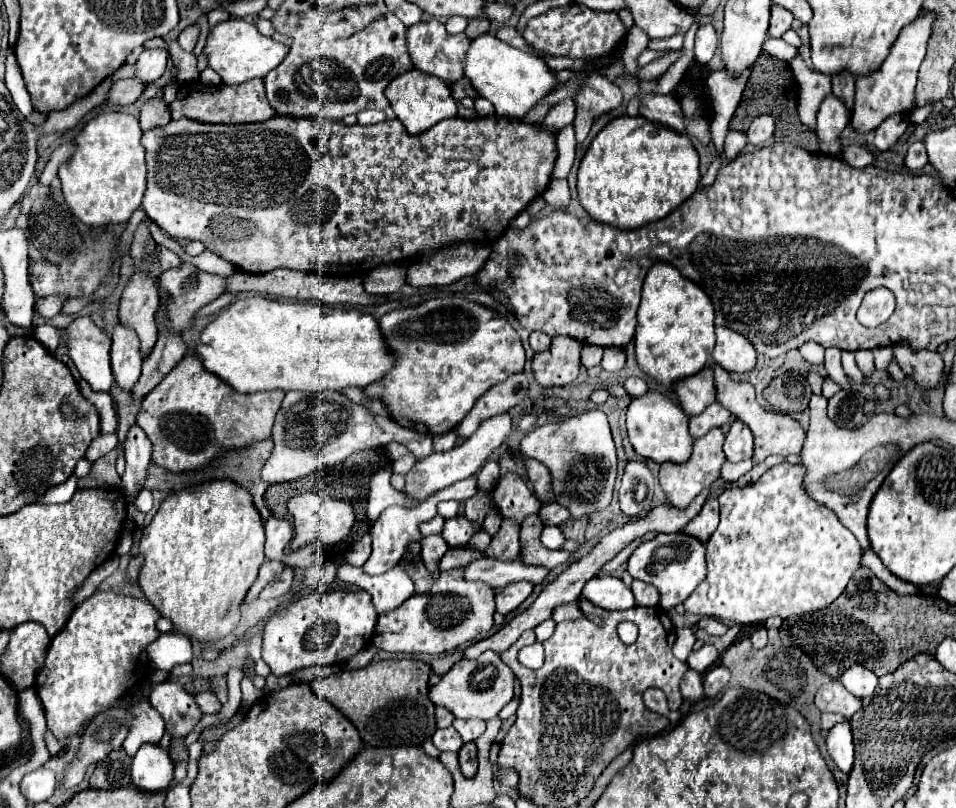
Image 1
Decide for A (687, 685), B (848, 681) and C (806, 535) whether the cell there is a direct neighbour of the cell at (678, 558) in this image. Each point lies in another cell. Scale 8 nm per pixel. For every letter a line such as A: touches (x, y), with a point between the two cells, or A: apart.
A: apart
B: apart
C: touches (705, 575)

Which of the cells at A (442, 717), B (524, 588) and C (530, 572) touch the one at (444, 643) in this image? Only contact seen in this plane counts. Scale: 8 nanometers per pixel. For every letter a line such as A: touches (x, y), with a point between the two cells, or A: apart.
A: apart
B: touches (495, 602)
C: touches (477, 580)

